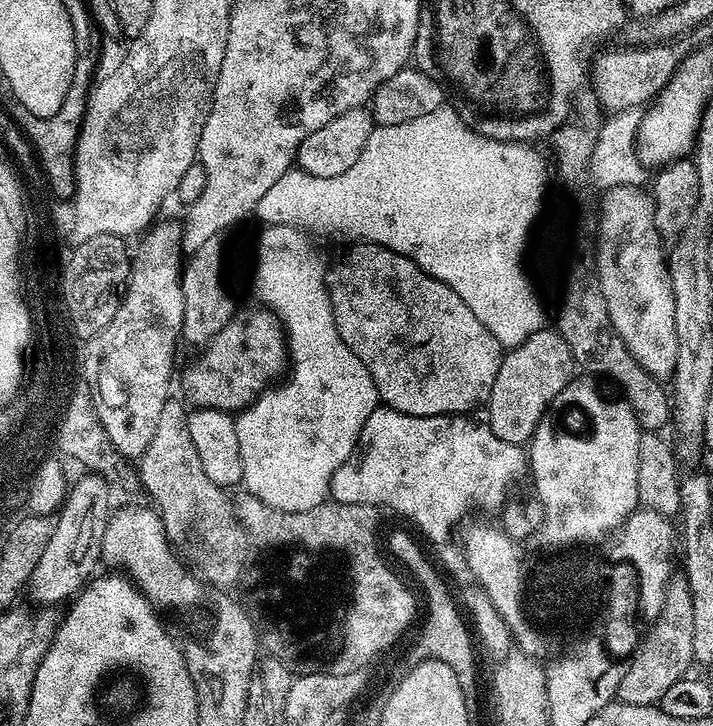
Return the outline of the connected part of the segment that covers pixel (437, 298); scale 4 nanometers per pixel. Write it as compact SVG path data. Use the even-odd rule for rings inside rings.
M356 242L351 247L352 249L345 254L344 261L333 272L331 269L326 280L326 287L332 303L334 322L338 326L338 334L342 338L342 342L346 342L348 349L360 359L362 366L366 366L381 401L387 407L411 416L468 414L471 413L471 408L476 408L479 404L480 407L487 405L490 390L494 390L494 378L498 378L500 361L504 359L505 349L501 348L498 338L494 338L494 334L490 334L490 330L486 330L486 326L478 318L478 314L474 314L474 310L470 310L470 306L466 306L466 302L462 302L462 298L458 298L458 294L454 294L454 290L450 290L450 286L446 286L446 282L426 274L426 270L422 270L410 258L406 258L381 244Z

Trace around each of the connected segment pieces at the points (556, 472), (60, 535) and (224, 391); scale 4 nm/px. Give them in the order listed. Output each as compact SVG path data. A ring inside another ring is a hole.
M588 374L577 375L550 402L546 414L538 422L532 439L526 448L526 460L530 465L530 476L536 483L535 499L544 508L547 531L553 537L581 538L588 544L600 540L603 536L615 533L622 527L631 512L637 511L640 504L638 494L638 438L642 431L632 407L626 402L615 404L612 400L603 400L598 389L592 385L593 377ZM564 408L573 408L584 415L588 423L588 436L580 432L567 432L560 428L564 420Z
M99 474L80 475L84 476L71 481L68 495L55 513L50 542L46 542L46 550L42 550L42 558L38 558L38 566L34 566L26 585L27 595L32 595L40 606L60 606L71 601L97 571L96 564L101 563L100 539L110 515L110 484Z
M267 311L253 316L237 315L208 344L200 357L184 372L187 403L196 408L213 408L229 414L248 407L286 368L286 333L279 320Z

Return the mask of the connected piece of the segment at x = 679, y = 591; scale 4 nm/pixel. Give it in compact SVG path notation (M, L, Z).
M673 579L669 589L668 596L664 599L664 608L660 615L655 617L655 626L650 634L646 634L641 646L636 654L629 661L624 669L621 685L616 691L617 701L621 704L628 705L646 705L653 707L659 703L659 700L674 684L674 682L683 679L689 672L688 668L693 667L695 656L694 650L694 612L690 606L690 590L683 579Z

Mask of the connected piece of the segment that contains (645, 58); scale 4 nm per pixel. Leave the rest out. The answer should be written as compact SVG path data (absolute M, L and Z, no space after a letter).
M676 38L671 42L649 42L645 48L624 48L621 52L606 53L597 62L595 59L590 75L597 101L601 105L604 103L612 114L651 105L688 55L690 45L686 40Z

